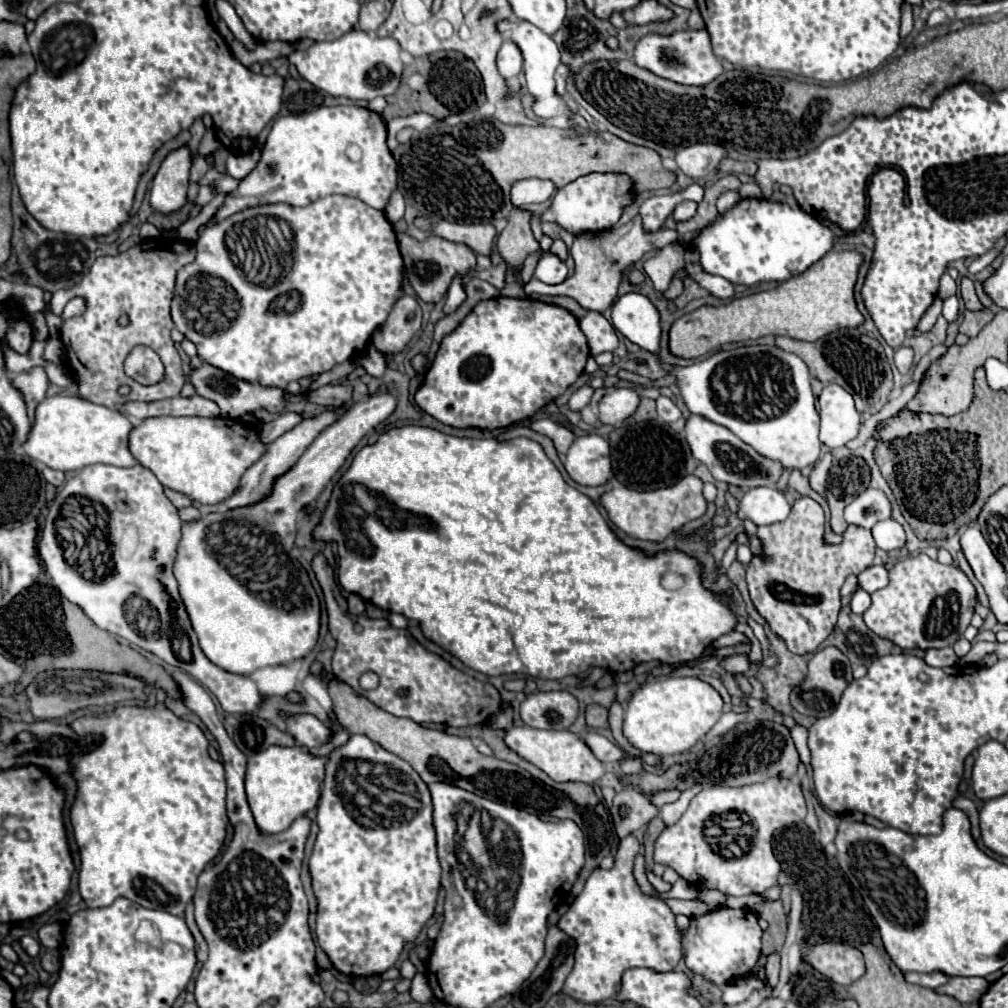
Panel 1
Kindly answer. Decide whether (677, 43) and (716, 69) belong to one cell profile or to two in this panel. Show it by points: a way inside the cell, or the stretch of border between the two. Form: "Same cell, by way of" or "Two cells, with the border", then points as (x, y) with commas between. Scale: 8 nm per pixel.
Same cell, by way of (708, 72)

